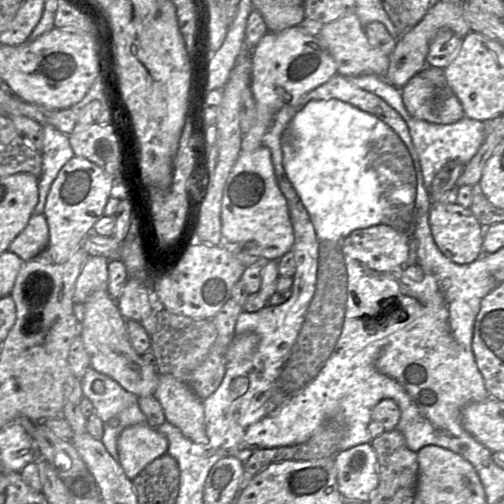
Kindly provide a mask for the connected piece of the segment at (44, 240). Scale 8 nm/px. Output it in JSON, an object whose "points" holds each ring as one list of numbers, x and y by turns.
{"points":[[33,214,8,250,18,255,23,261,30,261,46,250,48,244,49,227,46,217,43,214]]}

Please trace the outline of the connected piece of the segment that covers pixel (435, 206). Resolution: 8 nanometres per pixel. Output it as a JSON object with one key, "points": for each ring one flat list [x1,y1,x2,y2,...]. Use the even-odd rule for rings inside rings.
{"points":[[431,201,429,223,434,241,445,257,456,264,468,264,483,254,484,227,469,208,458,203]]}

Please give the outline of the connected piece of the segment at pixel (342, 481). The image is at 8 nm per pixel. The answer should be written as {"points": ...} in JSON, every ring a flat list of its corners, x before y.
{"points":[[371,443,337,452,333,460,343,499,367,503,379,482,377,458]]}

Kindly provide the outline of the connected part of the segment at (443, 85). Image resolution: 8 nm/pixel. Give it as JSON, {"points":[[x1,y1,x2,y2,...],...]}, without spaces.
{"points":[[426,65,401,88,410,116,436,124,450,124,465,116,462,105,447,84,444,70]]}

